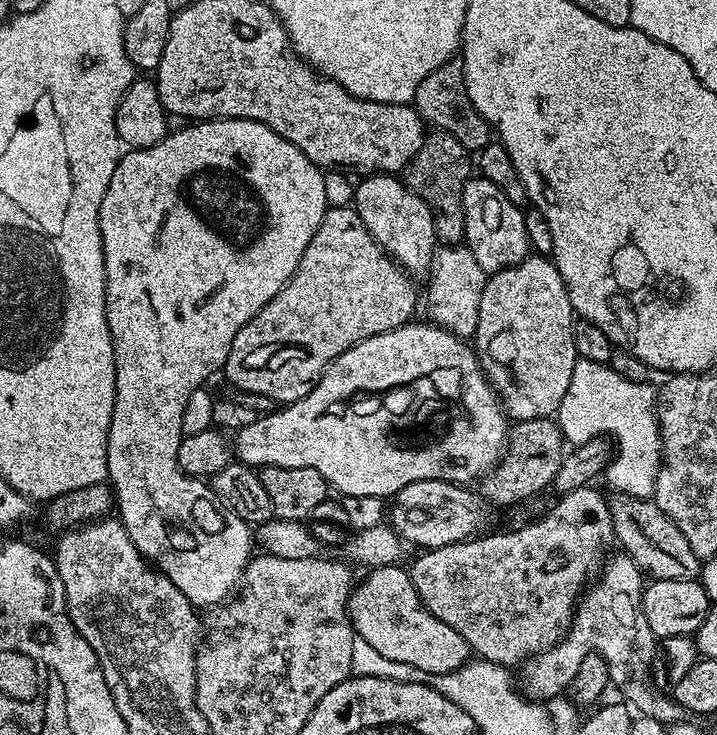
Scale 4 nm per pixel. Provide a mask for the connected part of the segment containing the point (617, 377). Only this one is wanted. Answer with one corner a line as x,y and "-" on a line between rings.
577,359
576,365
574,366
574,374
570,374
570,387
566,389
566,398
562,398
560,408
554,413
554,419
560,426
560,432
563,434
565,441
569,445
575,446
585,444
591,440
599,440
601,438
607,438
613,445
620,444
620,448
628,456
616,456
613,455
609,459
606,467
606,475
608,474
608,484
613,493
620,493
622,495
632,495
638,499
649,499
656,495
656,479
658,478
658,470
660,469
660,424
656,421
656,393
655,387
651,388
651,383
645,382
639,384
638,382
630,382
626,378
622,378
622,374
618,374
611,368
607,363
599,364
598,362
586,361
583,359

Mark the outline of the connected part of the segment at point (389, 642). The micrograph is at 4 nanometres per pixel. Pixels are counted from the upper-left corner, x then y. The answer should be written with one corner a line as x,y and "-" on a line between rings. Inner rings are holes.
384,565
371,569
360,585
349,596
349,623
355,635
368,642
382,657
403,665
414,666
426,673
452,673
463,668
472,651
465,639
441,619
434,617
422,602
419,587
413,582
411,573
401,565

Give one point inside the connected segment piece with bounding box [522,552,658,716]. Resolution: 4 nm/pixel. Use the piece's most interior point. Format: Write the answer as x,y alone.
609,621

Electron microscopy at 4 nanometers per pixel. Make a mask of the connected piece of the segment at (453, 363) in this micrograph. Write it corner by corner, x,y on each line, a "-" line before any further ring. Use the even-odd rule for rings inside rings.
409,322
400,328
382,334
374,334
374,338
366,338
362,342
358,342
328,365
322,378
316,383
314,390
310,390
310,394
306,398
277,407
274,414
257,415
256,420
250,422
250,426
241,428
239,432
235,433
235,459
239,463
247,464
249,468
257,470
270,466
313,468
318,470
318,474
322,474
322,478
328,485
335,491
337,488
341,492
341,494
339,493
341,497
387,496
387,498
392,498
410,483
422,482
423,479
448,480
450,483
468,486
472,484
471,480
477,479
476,481
479,481
487,476
500,461
500,457
504,455
510,435
510,420
504,411
504,406
501,404
492,383
484,377
484,371
480,369
480,360
475,351
469,345
467,348
464,345
467,343
461,337
450,334
444,328
431,322
416,323
-
380,368
388,368
388,372
384,372
380,376

